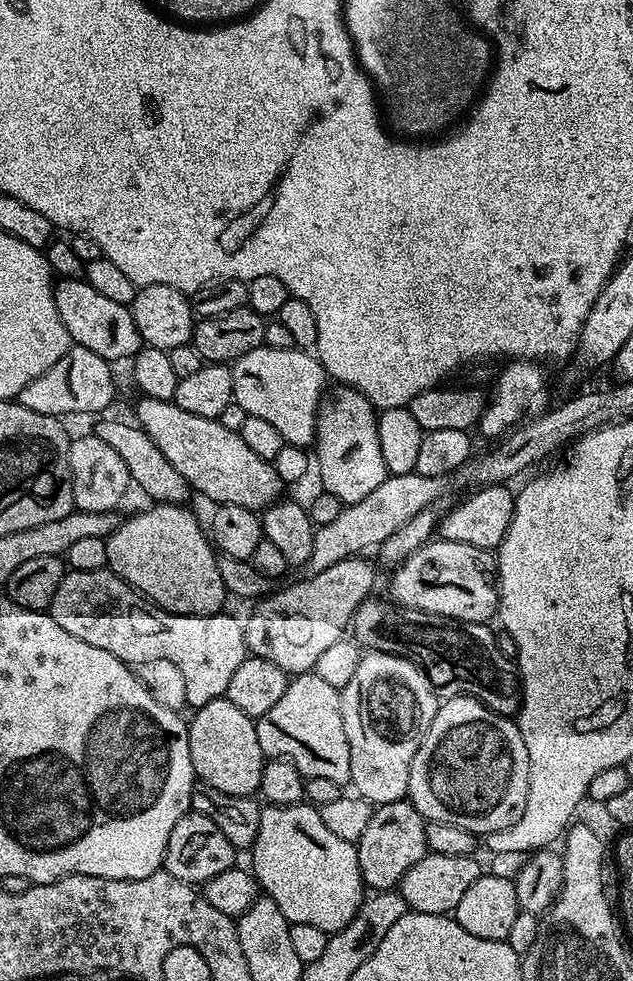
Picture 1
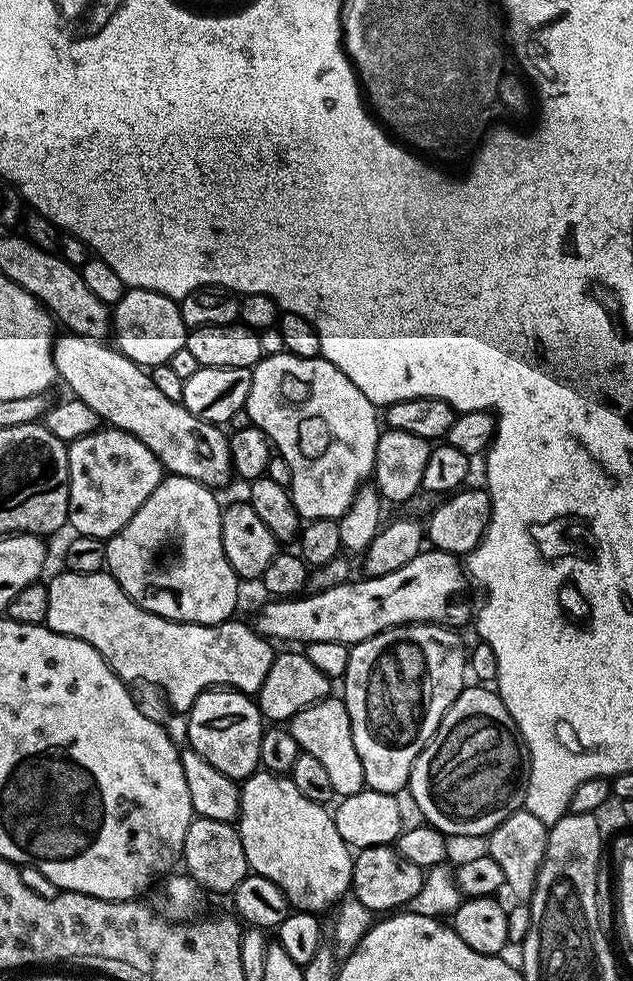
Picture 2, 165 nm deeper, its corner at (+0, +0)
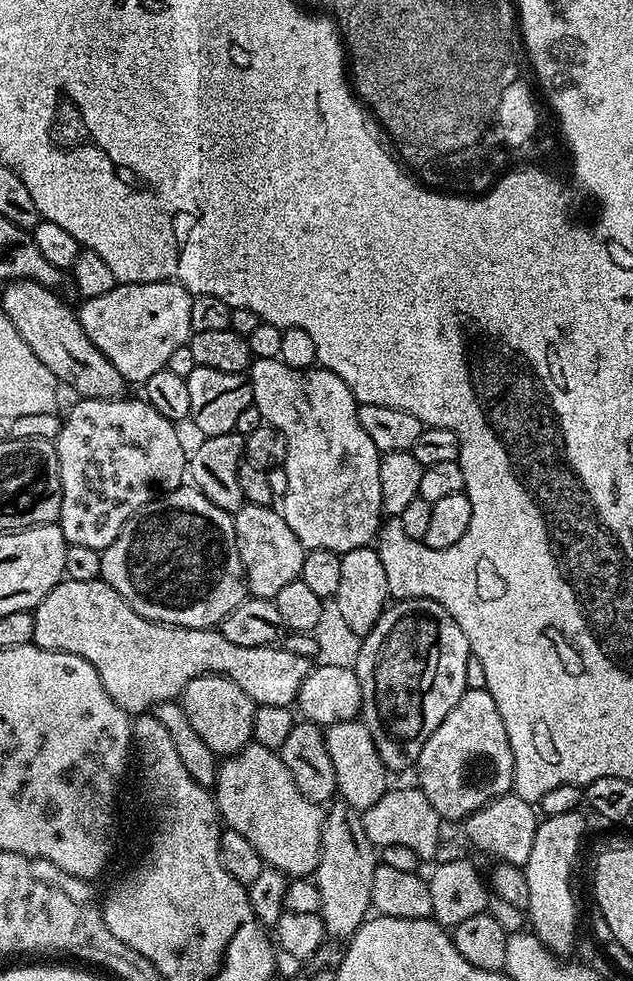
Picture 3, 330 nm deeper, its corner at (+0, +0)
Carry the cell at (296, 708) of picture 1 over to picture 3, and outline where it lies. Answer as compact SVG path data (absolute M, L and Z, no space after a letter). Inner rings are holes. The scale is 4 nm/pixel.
M357 718L327 725L324 737L326 748L330 750L330 762L334 762L339 799L363 814L390 788L390 783L388 784L390 770L382 762L382 758L378 758L378 746L374 746L370 730L364 725L363 719Z

